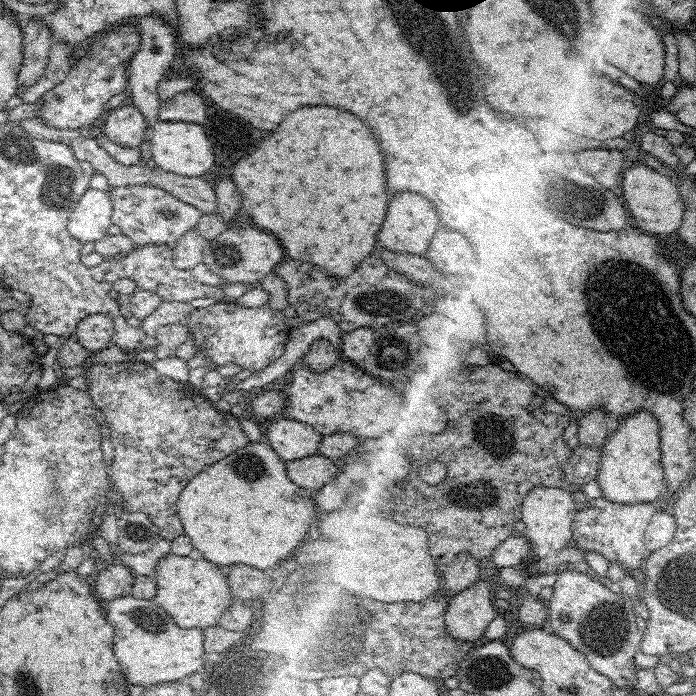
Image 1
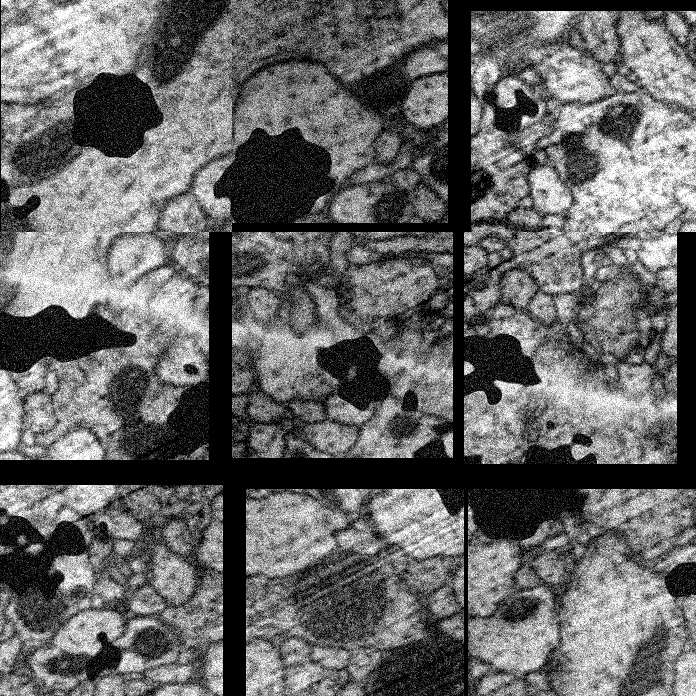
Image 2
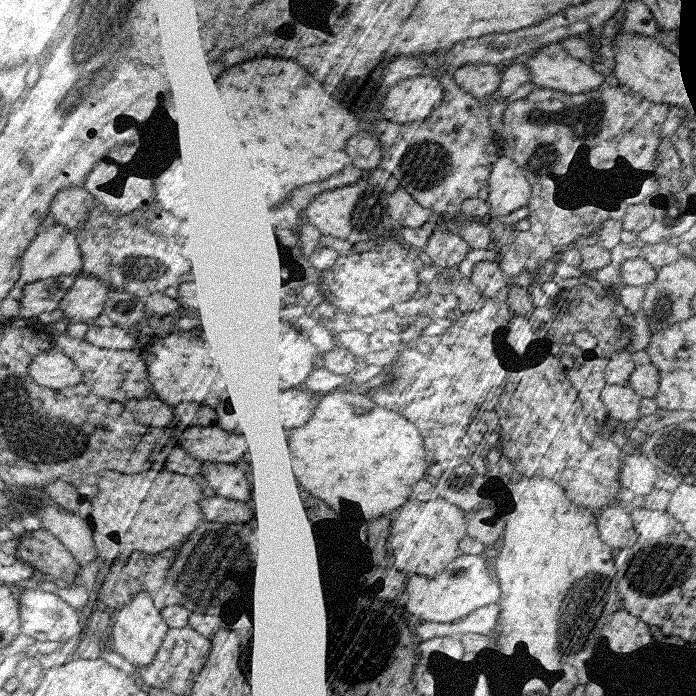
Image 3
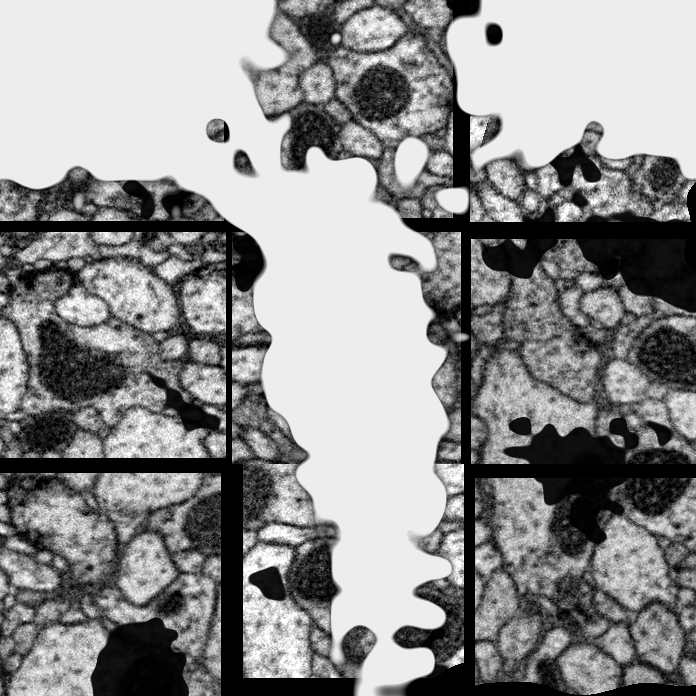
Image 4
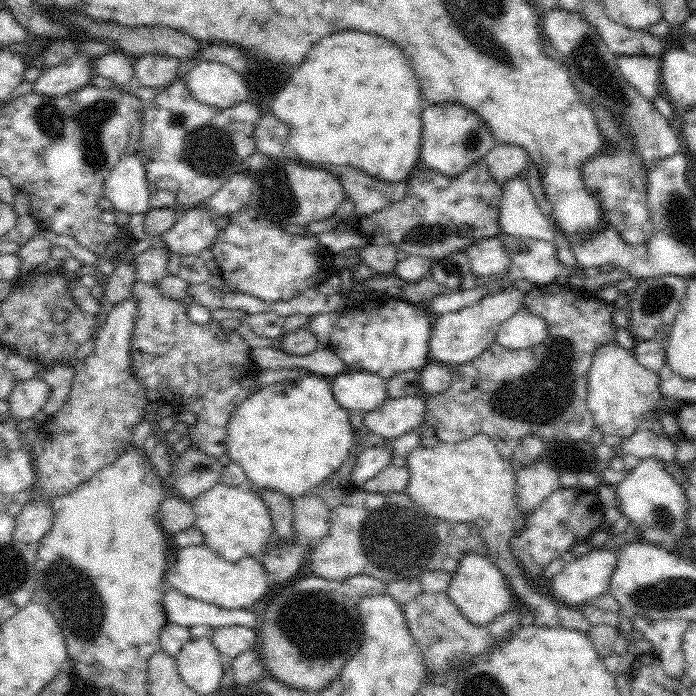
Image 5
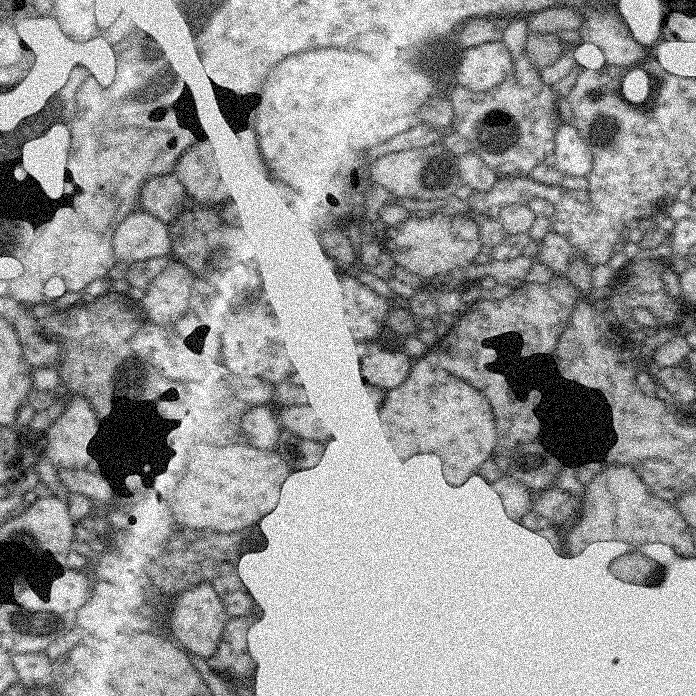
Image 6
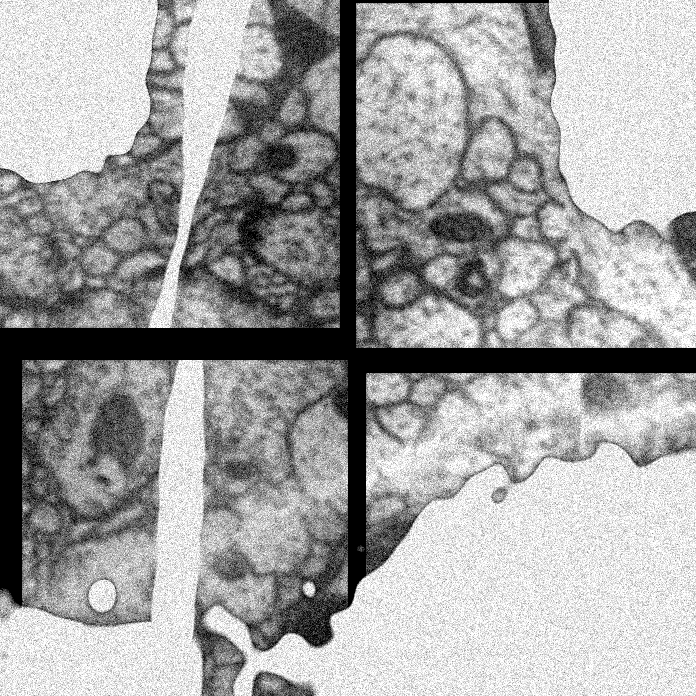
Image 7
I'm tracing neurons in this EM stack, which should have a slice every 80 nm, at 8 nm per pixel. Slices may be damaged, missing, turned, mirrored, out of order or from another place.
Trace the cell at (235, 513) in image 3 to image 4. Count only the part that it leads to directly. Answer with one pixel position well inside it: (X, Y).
(220, 445)

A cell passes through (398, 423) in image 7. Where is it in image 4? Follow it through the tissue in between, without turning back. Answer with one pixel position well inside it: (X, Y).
(207, 383)

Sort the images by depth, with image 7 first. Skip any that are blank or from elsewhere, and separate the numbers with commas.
7, 1, 2, 6, 3, 5, 4

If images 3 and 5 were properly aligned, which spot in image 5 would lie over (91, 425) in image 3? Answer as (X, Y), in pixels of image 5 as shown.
(488, 389)

